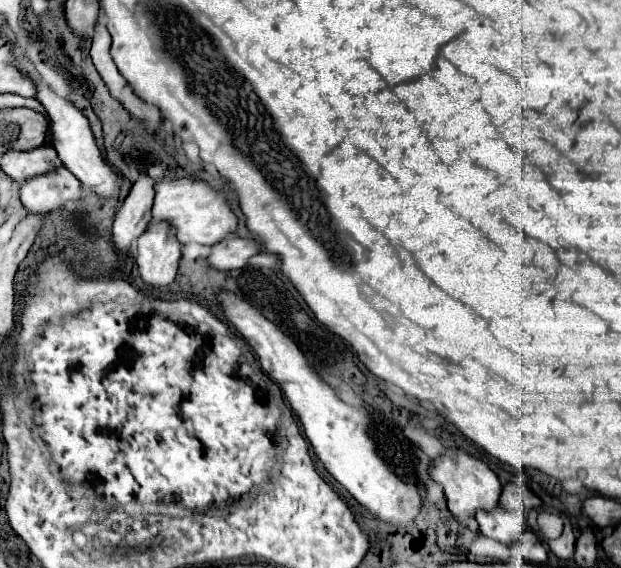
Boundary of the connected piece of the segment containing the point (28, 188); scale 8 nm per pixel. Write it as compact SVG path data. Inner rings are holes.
M64 167L20 183L20 201L30 213L48 213L80 197L80 181Z

